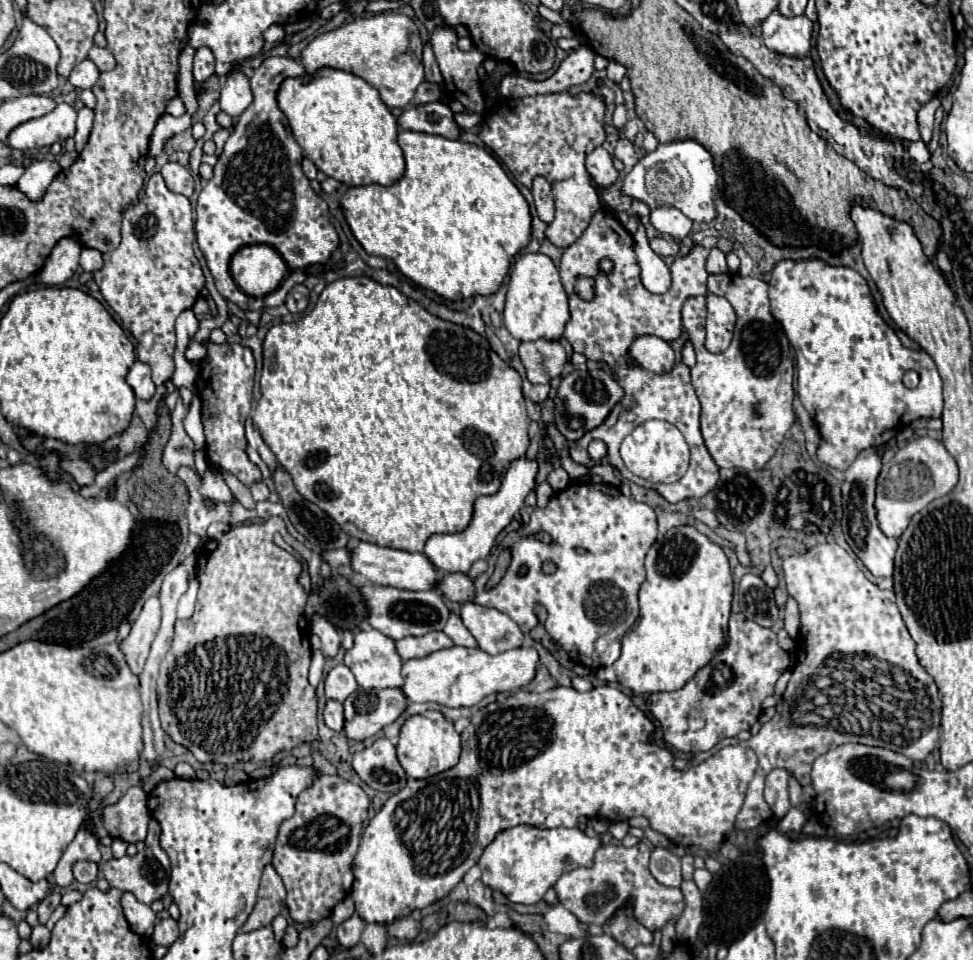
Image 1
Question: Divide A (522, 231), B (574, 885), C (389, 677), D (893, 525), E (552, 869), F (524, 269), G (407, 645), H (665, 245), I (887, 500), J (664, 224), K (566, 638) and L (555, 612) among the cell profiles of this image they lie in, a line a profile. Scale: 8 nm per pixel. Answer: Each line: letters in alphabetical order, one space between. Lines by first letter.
A
B
C
D I
E
F
G
H
J
K L

